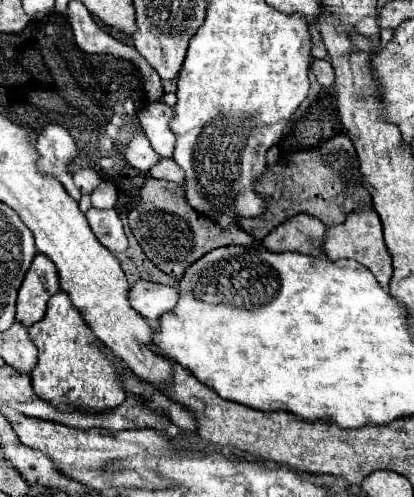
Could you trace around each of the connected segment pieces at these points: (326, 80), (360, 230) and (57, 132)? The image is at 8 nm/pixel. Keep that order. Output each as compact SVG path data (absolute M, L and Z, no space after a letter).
M314 60L314 66L312 66L314 74L316 74L316 80L322 84L322 86L334 86L334 68L328 60Z
M360 210L360 212L352 212L344 224L340 226L332 226L326 234L324 240L324 252L328 260L340 260L340 258L354 258L356 262L364 264L366 268L372 270L372 274L378 278L380 286L384 290L388 290L388 282L392 278L392 258L384 246L382 240L382 226L380 226L380 218L376 216L374 210Z
M48 124L38 140L36 140L36 148L40 152L40 172L52 174L56 176L62 186L66 188L66 192L80 202L80 190L74 186L72 182L72 174L68 172L68 164L72 162L72 158L78 154L78 148L72 140L72 136L68 134L68 130L64 130L58 124Z

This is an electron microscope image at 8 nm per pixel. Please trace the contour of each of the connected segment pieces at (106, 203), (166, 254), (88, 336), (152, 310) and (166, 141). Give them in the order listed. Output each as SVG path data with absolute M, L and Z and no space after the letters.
M102 181L91 194L92 207L98 209L112 209L117 203L118 192L113 191L109 181Z
M146 178L144 186L138 192L138 204L128 214L128 224L142 246L144 254L168 276L180 280L184 272L200 260L208 250L216 250L222 246L242 244L242 246L262 246L262 242L256 242L250 234L244 234L238 226L232 226L228 230L220 230L214 222L208 222L208 218L200 218L188 202L184 202L184 194L180 194L180 186L166 180Z
M58 290L48 300L46 316L30 326L30 338L38 348L38 364L32 370L32 386L34 392L66 410L68 406L76 406L80 410L110 410L126 399L124 378L120 376L126 364L106 346L102 344L92 328L86 324L80 310L76 310L70 302L70 296L64 290Z
M140 280L130 288L130 304L146 320L156 322L162 314L170 312L178 304L180 292L172 286L162 286L154 282Z
M150 102L140 114L140 126L144 130L144 134L148 136L152 148L160 154L160 156L170 156L172 158L172 150L174 150L174 142L176 138L172 138L172 132L168 130L168 118L172 116L172 108L164 102Z

